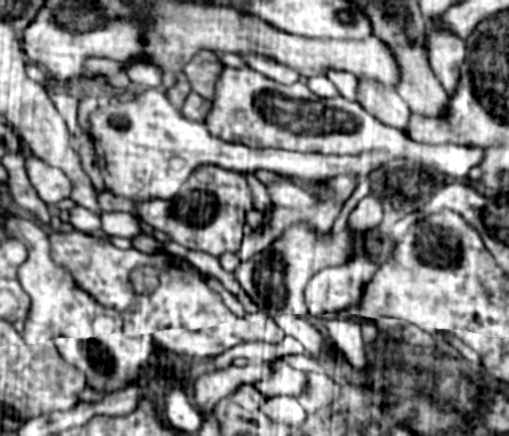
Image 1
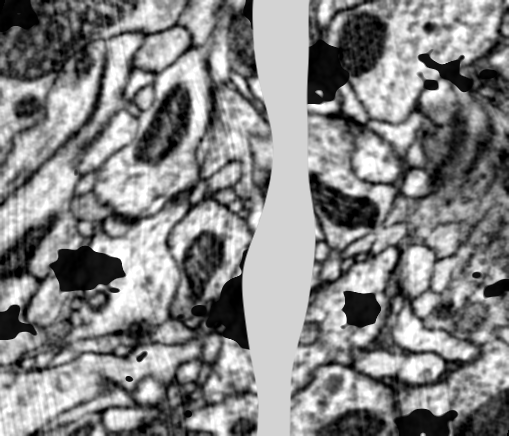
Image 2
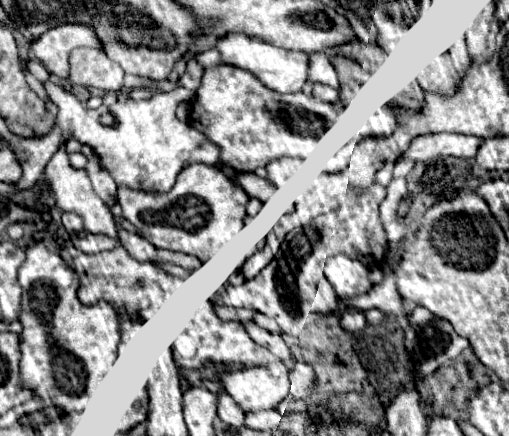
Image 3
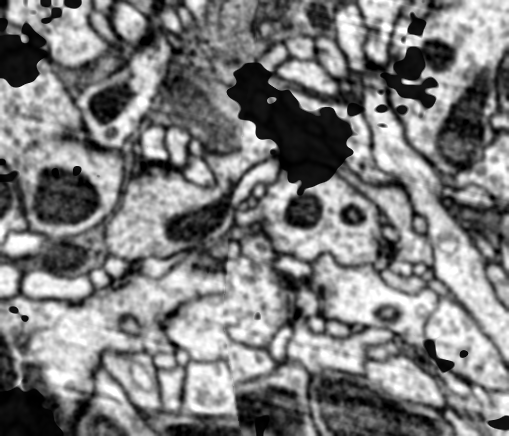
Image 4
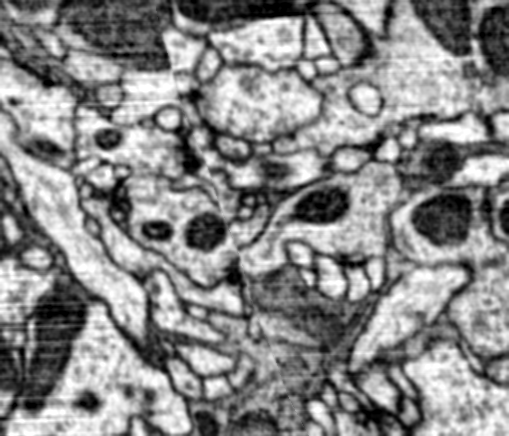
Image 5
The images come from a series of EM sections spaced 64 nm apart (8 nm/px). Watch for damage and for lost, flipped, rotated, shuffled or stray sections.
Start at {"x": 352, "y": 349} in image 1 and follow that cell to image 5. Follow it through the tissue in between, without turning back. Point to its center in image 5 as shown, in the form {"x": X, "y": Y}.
{"x": 331, "y": 282}

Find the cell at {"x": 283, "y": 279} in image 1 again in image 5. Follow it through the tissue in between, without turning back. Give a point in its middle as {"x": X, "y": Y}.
{"x": 347, "y": 219}

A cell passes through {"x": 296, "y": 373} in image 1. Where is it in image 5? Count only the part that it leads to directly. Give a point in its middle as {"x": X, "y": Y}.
{"x": 207, "y": 361}

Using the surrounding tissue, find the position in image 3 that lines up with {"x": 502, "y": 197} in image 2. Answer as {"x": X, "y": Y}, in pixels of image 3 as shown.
{"x": 372, "y": 420}

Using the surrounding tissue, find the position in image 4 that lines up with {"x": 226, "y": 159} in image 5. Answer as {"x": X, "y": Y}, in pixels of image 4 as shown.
{"x": 274, "y": 245}

